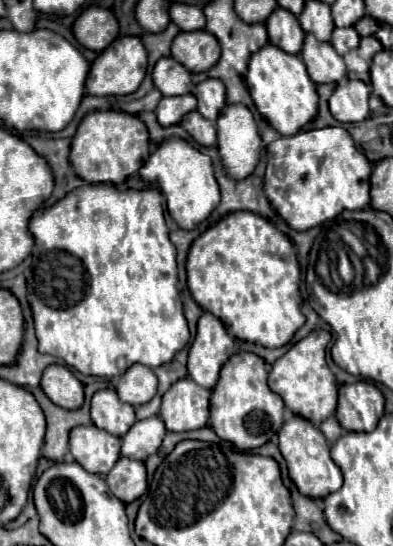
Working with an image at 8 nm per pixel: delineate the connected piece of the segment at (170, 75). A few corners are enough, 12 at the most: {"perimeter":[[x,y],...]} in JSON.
{"perimeter":[[173,58],[157,60],[153,84],[163,96],[189,92],[191,74]]}

